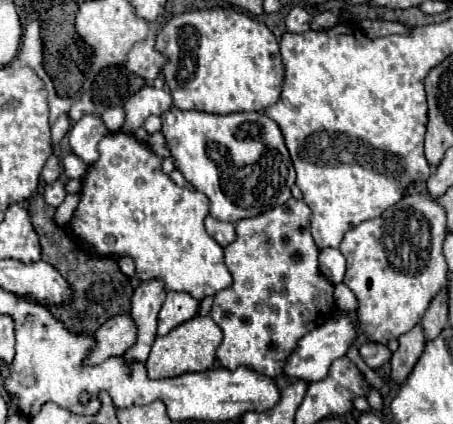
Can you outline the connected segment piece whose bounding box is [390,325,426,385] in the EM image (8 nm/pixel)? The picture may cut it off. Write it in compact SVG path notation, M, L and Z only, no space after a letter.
M416 325L410 333L402 335L398 339L400 347L398 351L392 355L392 371L390 371L390 379L398 385L402 385L406 381L406 377L410 375L412 367L416 365L416 361L420 359L422 351L424 351L424 333L422 333L422 325Z

